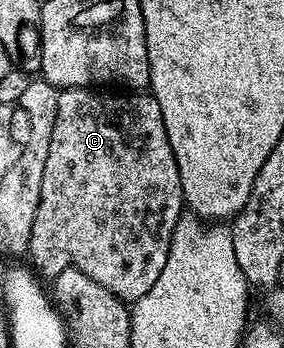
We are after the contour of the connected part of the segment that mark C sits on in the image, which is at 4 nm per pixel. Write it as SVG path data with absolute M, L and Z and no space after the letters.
M91 87L65 89L57 99L57 117L53 123L53 135L49 143L49 159L45 159L45 179L41 179L41 199L37 203L37 215L33 219L31 232L30 264L34 272L43 279L54 279L66 269L80 269L89 275L105 291L120 297L125 303L133 303L153 288L153 283L165 271L165 259L169 259L169 243L173 239L173 227L177 227L180 217L185 213L181 175L177 171L177 159L173 159L173 147L169 147L169 135L165 135L165 123L157 99L147 91L123 91L120 97L111 93L94 93Z

